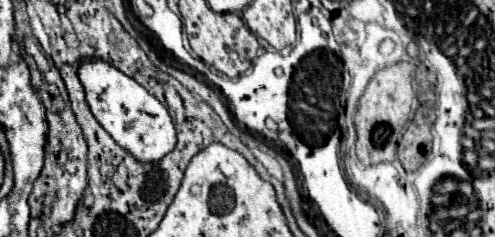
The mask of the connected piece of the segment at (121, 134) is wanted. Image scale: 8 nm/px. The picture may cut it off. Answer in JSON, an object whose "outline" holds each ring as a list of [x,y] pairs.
{"outline":[[[85,58],[79,68],[79,78],[87,94],[87,104],[97,122],[133,158],[139,162],[159,162],[175,148],[177,130],[169,110],[133,78],[99,58]]]}

